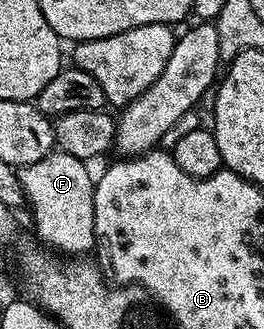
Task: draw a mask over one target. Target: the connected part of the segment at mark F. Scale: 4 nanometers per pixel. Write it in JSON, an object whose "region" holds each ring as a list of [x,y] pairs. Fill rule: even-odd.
{"region":[[[55,149],[43,161],[35,161],[19,171],[21,189],[27,205],[33,209],[33,223],[42,239],[40,242],[62,256],[69,255],[65,257],[81,257],[84,251],[92,252],[95,247],[95,179],[85,167],[88,167],[86,160]]]}

